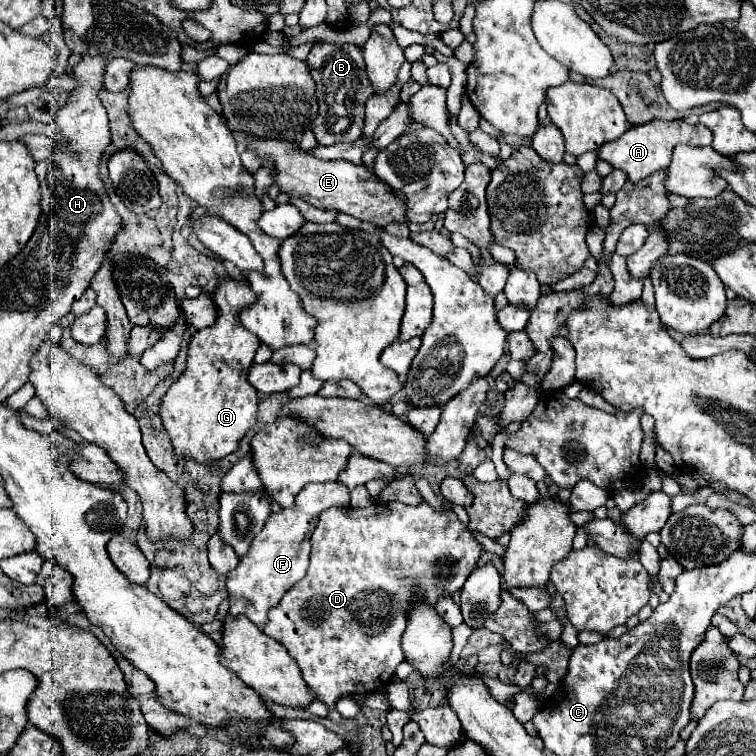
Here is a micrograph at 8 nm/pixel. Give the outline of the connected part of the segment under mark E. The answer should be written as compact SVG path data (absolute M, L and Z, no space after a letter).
M246 137L250 149L256 149L260 153L260 159L266 155L274 157L276 163L276 185L286 191L290 197L300 197L306 203L320 207L320 209L332 209L338 213L352 215L360 221L366 221L374 227L386 227L388 223L406 223L406 201L396 197L392 189L380 181L374 173L366 169L364 165L354 165L350 161L322 161L316 159L304 151L300 151L294 143L282 141L282 139L254 139Z

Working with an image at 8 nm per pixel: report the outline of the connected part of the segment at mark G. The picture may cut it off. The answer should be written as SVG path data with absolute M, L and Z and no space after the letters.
M220 277L220 285L212 293L216 305L216 323L194 333L186 371L168 389L160 415L170 433L174 451L182 457L192 457L198 463L212 463L238 449L240 439L254 427L258 413L258 391L248 383L246 375L260 341L240 323L240 311L256 301L246 277Z

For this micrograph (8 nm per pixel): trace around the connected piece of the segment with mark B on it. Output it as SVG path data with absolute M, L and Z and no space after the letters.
M314 43L308 53L308 67L316 81L318 117L312 121L312 131L320 145L352 143L364 129L364 103L372 87L366 77L362 49L358 45L330 45Z

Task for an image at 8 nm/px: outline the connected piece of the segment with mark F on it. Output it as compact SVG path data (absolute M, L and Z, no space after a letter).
M340 481L310 483L298 493L294 507L280 509L268 517L266 527L254 537L250 551L242 557L240 565L228 573L230 615L246 615L252 623L264 625L268 611L280 603L284 593L306 575L310 555L310 535L318 523L318 515L330 507L350 507L350 489Z

